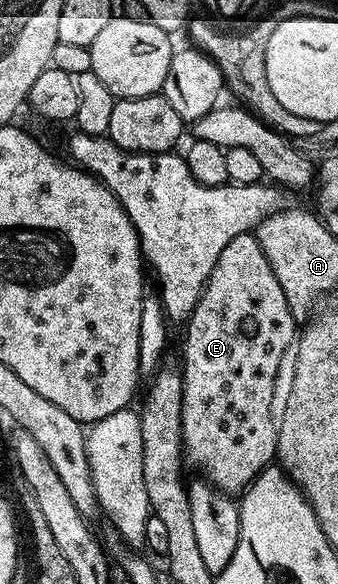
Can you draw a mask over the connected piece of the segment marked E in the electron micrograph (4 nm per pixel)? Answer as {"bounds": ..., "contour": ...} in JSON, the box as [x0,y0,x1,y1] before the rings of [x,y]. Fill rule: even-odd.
{"bounds":[182,233,296,495],"contour":[[[252,233],[238,235],[238,239],[230,239],[218,255],[218,263],[214,263],[214,271],[206,283],[204,293],[198,299],[192,316],[186,322],[188,334],[184,337],[184,361],[182,360],[182,372],[184,374],[184,390],[182,391],[182,435],[184,436],[184,455],[189,466],[197,465],[204,469],[203,476],[212,484],[217,485],[224,493],[240,495],[248,489],[264,469],[269,468],[277,460],[276,455],[276,431],[278,417],[272,414],[272,400],[276,397],[276,372],[280,369],[280,363],[284,357],[284,351],[293,344],[296,333],[296,325],[292,320],[286,303],[286,295],[282,295],[282,287],[278,287],[278,279],[258,243],[258,239]]]}

